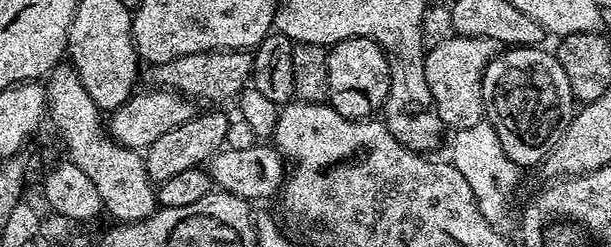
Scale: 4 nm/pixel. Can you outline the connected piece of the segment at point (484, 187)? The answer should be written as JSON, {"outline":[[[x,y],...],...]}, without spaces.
{"outline":[[[478,122],[470,128],[456,129],[453,140],[453,156],[451,162],[467,178],[467,186],[471,186],[471,194],[475,194],[475,202],[487,218],[487,222],[494,226],[501,223],[509,216],[509,203],[513,200],[513,191],[523,175],[522,169],[503,150],[499,142],[499,134],[495,134],[493,127],[488,122]]]}

